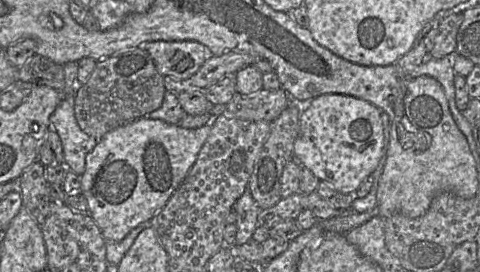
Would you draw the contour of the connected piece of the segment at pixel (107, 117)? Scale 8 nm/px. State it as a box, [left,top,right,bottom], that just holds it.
[75,47,164,139]

